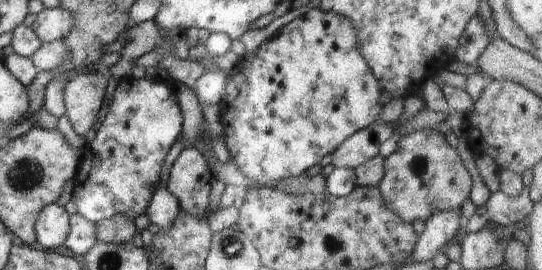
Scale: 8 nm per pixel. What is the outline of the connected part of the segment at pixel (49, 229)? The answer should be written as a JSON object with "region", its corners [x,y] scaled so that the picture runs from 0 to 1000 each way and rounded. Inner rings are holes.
{"region":[[[107,752],[85,756],[65,822],[68,896],[83,926],[103,930],[127,867],[127,804],[116,763]]]}

